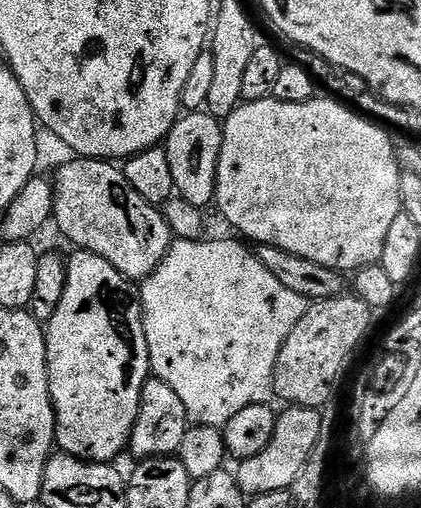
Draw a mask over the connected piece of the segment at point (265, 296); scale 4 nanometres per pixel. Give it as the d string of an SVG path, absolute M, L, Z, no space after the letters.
M235 237L232 238L216 238L213 242L194 239L173 241L162 260L162 264L158 264L158 268L151 276L143 279L138 290L142 324L146 332L146 348L148 349L148 365L151 377L162 380L162 384L170 384L170 389L178 395L178 400L182 400L188 413L188 421L193 426L218 426L222 428L230 420L234 420L234 416L238 416L238 412L242 412L242 408L250 408L254 404L268 404L273 401L274 368L278 364L278 352L282 352L282 344L286 344L286 336L290 336L290 332L294 332L294 324L298 324L298 320L302 320L302 316L310 305L309 299L284 287L268 271L266 264L262 264L262 260L258 260L256 253L249 249L243 241L237 240Z

